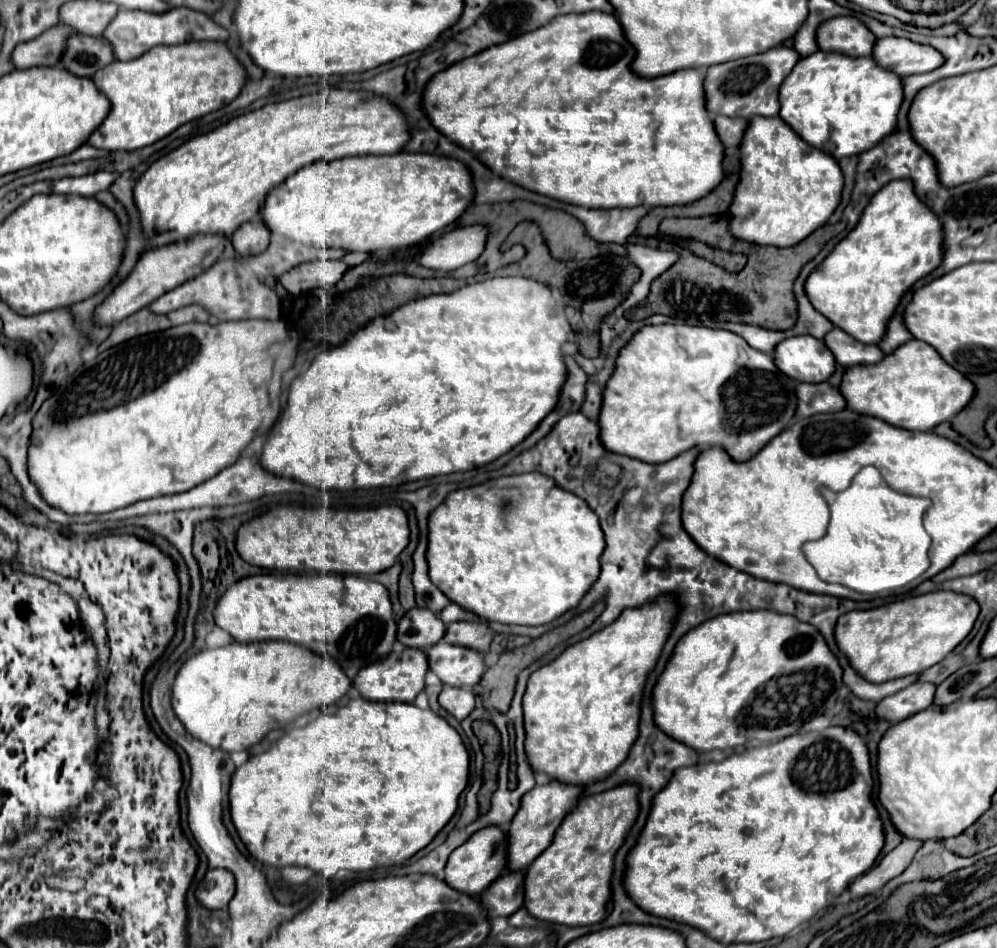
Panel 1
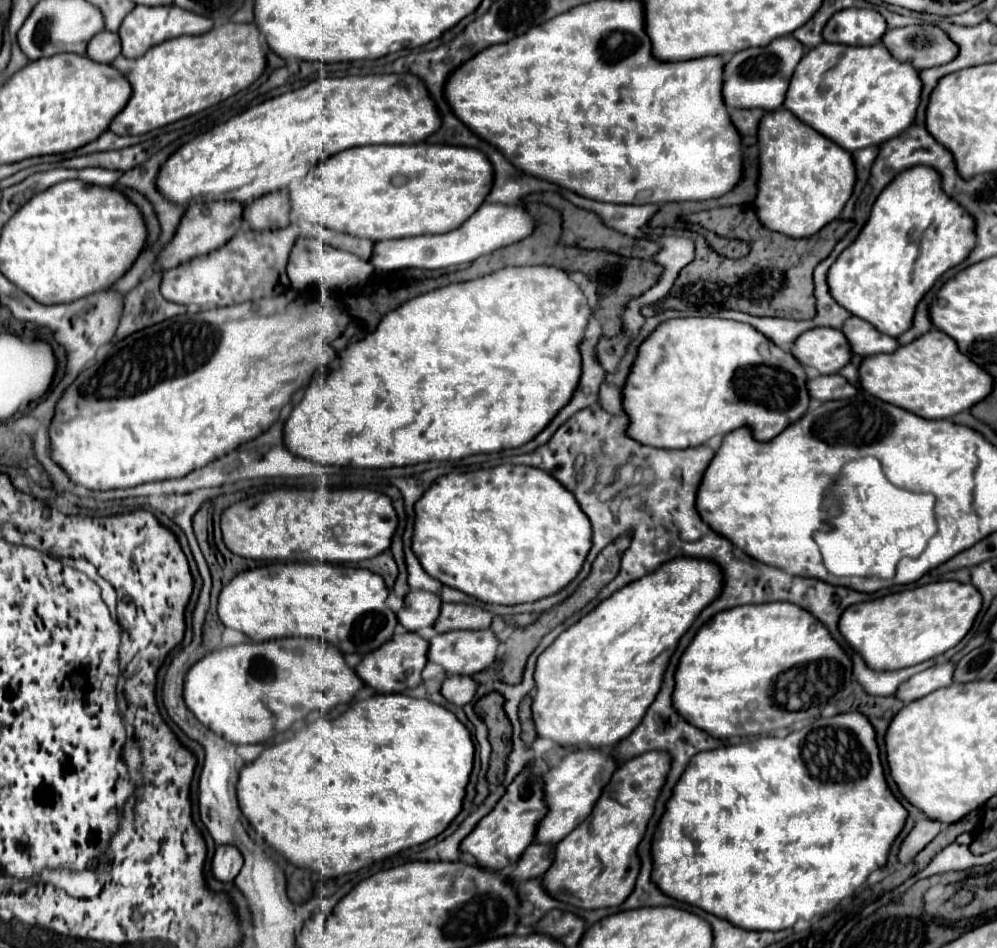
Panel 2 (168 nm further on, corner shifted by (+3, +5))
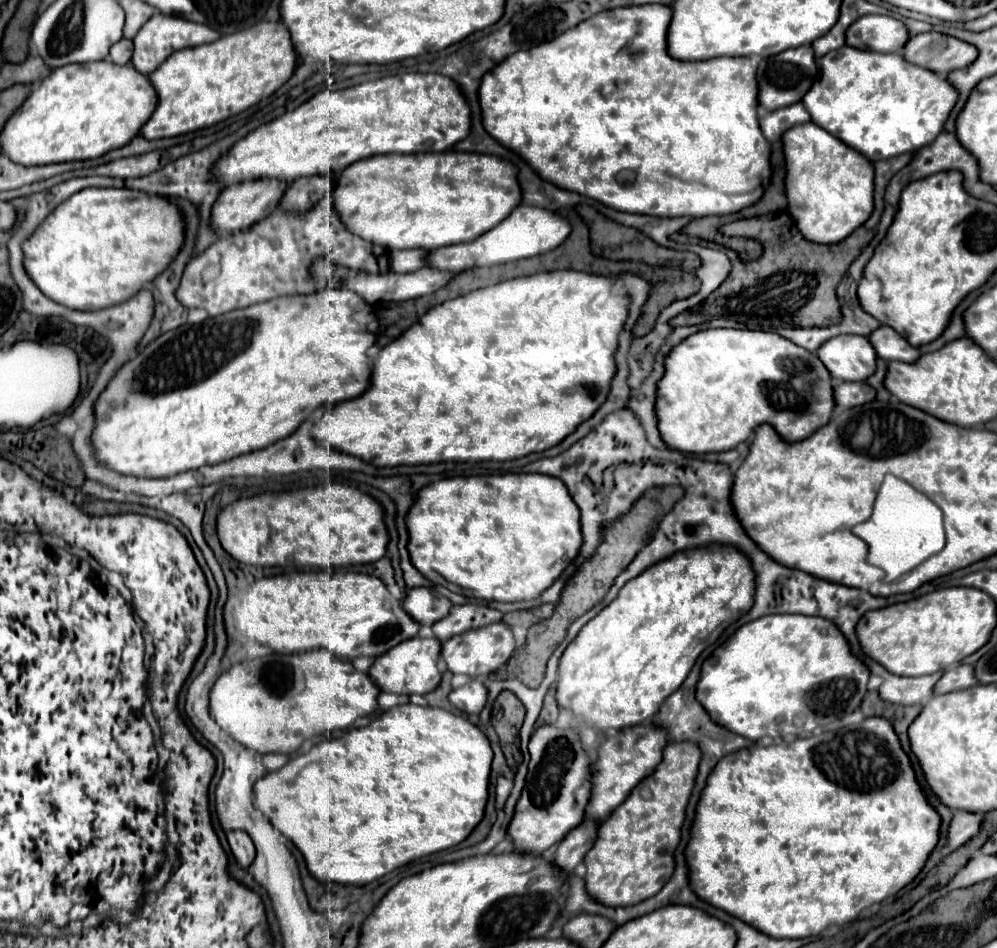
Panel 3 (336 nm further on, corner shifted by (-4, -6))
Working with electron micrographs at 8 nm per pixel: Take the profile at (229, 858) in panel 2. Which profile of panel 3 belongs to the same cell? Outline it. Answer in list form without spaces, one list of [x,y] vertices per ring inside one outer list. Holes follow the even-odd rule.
[[[241,830],[227,832],[227,842],[229,842],[231,852],[237,858],[239,866],[243,866],[243,868],[251,866],[251,862],[255,860],[255,846],[253,846],[249,834],[241,832]]]

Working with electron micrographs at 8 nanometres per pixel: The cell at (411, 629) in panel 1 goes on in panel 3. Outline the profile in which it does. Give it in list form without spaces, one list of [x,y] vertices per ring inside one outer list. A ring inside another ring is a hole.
[[[419,586],[419,588],[409,588],[405,592],[405,598],[403,598],[403,608],[423,626],[431,626],[435,624],[437,620],[445,618],[449,614],[449,608],[451,608],[451,602],[433,592],[431,588],[425,588],[425,586]]]

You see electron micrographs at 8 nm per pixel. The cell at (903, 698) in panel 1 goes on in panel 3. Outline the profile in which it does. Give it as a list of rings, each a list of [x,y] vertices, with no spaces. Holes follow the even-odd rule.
[[[959,664],[943,674],[943,678],[935,684],[933,694],[947,694],[963,688],[971,688],[977,684],[977,678],[973,676],[973,666],[969,664]]]

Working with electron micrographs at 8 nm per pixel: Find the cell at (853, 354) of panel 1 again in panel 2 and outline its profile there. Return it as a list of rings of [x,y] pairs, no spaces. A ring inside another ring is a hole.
[[[858,317],[846,319],[844,325],[840,327],[840,331],[848,339],[852,353],[856,353],[860,357],[876,355],[876,353],[892,353],[898,347],[898,341],[894,337],[888,337],[888,335],[876,331],[870,323],[866,323]]]

